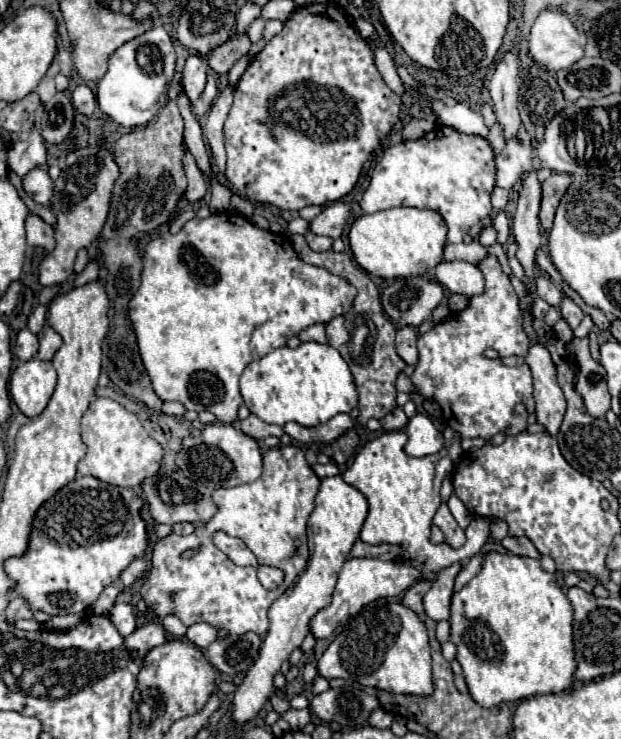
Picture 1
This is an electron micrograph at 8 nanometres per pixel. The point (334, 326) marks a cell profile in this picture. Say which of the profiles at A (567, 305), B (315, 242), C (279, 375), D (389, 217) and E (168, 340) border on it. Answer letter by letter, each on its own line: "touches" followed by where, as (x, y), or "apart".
A: apart
B: touches (311, 248)
C: touches (348, 368)
D: touches (362, 268)
E: touches (329, 273)

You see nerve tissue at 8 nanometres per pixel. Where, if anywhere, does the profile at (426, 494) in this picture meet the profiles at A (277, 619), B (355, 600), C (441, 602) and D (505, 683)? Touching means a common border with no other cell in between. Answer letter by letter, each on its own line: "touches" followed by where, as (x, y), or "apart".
A: touches (365, 499)
B: touches (412, 567)
C: touches (446, 567)
D: touches (471, 557)

